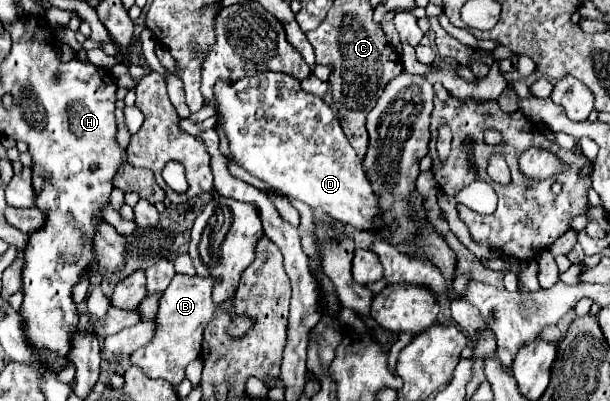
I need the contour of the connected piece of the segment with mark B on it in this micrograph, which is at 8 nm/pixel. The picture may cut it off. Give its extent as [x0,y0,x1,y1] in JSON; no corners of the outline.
[131,274,221,384]

